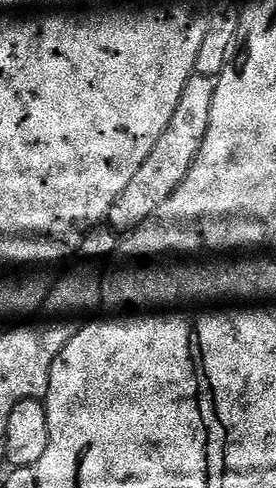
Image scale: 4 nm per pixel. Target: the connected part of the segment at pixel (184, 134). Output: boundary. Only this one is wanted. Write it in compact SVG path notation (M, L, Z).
M193 76L188 79L188 87L184 87L184 95L180 95L180 103L176 103L176 115L172 115L172 123L168 123L168 131L160 135L156 147L152 147L152 155L144 159L140 171L124 191L120 191L116 203L112 203L108 224L119 235L131 233L148 215L184 183L184 175L192 171L196 163L196 155L200 155L200 147L204 147L204 135L208 135L208 119L212 119L212 99L216 81L212 77Z

